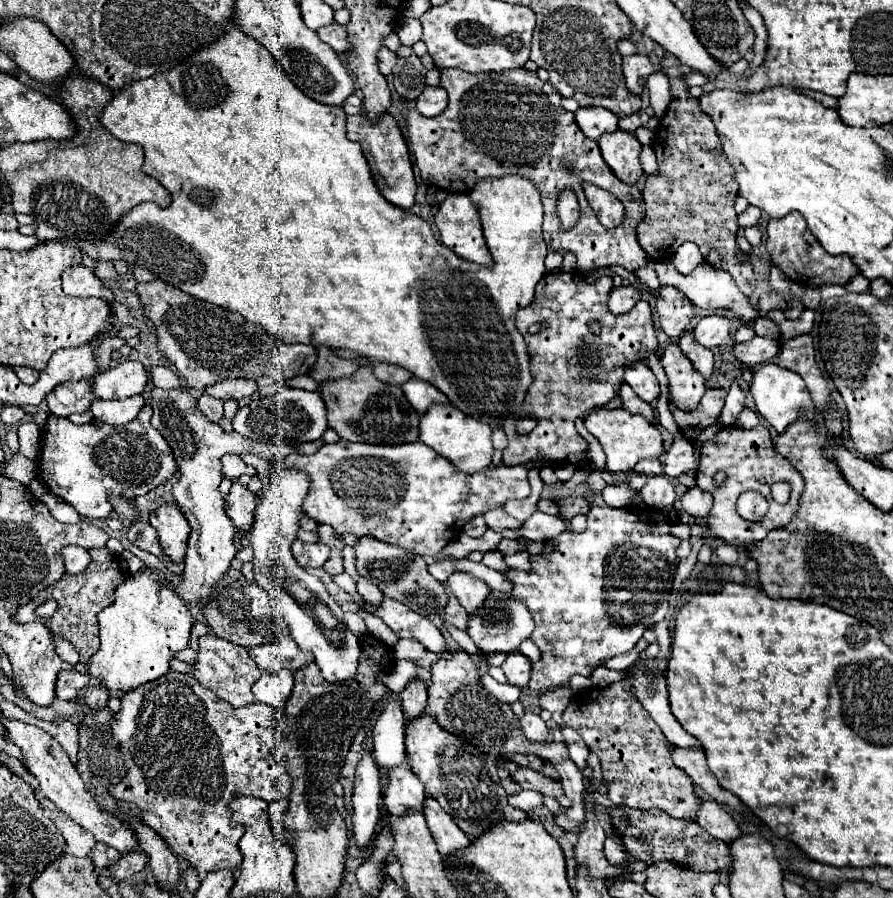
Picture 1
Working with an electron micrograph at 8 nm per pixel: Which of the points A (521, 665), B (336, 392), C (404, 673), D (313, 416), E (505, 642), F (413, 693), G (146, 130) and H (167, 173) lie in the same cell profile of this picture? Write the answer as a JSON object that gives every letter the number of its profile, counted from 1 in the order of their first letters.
{"A":1,"B":2,"C":3,"D":4,"E":5,"F":6,"G":7,"H":7}

